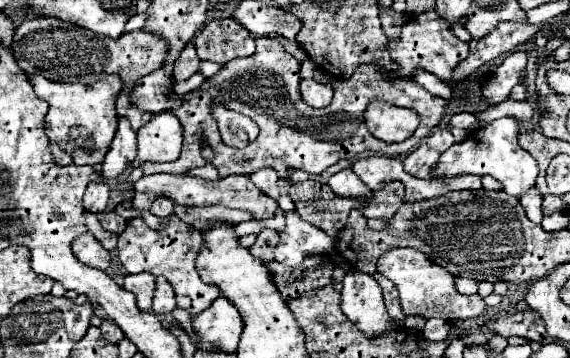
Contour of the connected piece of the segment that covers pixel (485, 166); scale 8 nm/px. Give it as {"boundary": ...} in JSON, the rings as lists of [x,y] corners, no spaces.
{"boundary":[[[499,118],[491,122],[489,126],[477,130],[475,134],[467,136],[463,142],[453,144],[447,152],[441,154],[441,160],[433,166],[431,176],[435,180],[445,180],[445,178],[455,178],[455,176],[465,176],[465,174],[475,174],[475,176],[493,176],[503,184],[503,190],[511,196],[521,196],[527,190],[535,186],[537,178],[537,164],[535,158],[519,146],[519,128],[521,122],[513,118]]]}

